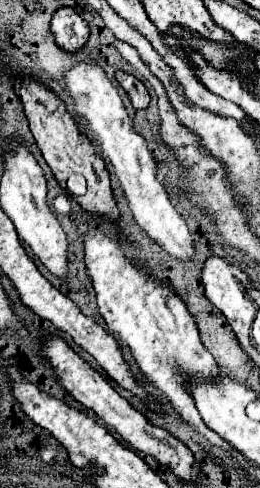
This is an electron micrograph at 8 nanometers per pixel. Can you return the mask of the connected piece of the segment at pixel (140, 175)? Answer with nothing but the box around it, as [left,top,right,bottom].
[65,61,193,259]

